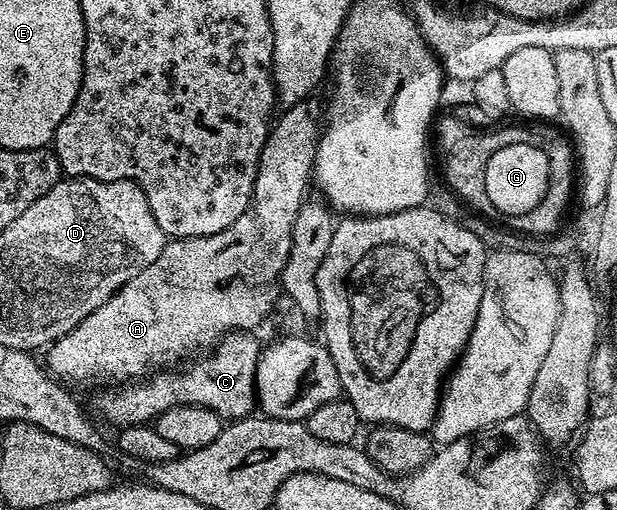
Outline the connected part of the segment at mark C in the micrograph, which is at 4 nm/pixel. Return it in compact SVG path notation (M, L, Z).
M251 331L229 333L206 355L183 367L188 369L156 371L138 383L108 388L108 393L103 397L103 413L107 416L108 423L115 425L114 427L145 425L169 411L169 407L178 405L196 405L211 409L224 419L252 416L257 409L255 372L261 352L261 344L259 345L255 336Z

